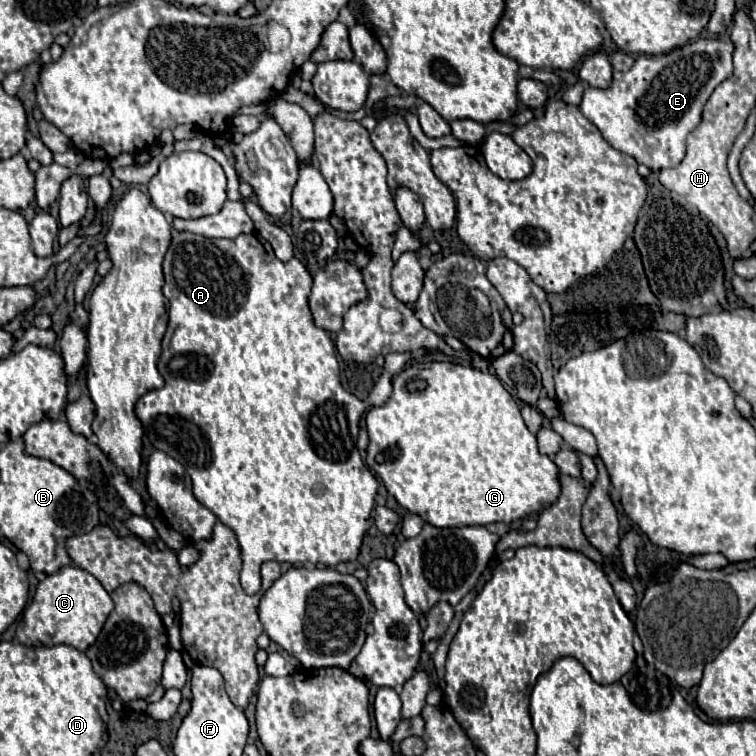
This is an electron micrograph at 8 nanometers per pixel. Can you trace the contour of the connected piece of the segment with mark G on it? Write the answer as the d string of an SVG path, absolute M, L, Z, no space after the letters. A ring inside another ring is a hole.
M418 362L418 364L406 366L402 372L392 376L392 386L394 386L394 394L388 400L388 404L384 404L380 408L370 408L366 414L366 430L368 430L368 438L370 438L370 446L366 452L366 464L384 482L388 494L394 496L402 508L406 508L412 514L418 514L424 522L428 522L436 528L452 528L452 526L472 526L472 524L486 526L492 522L510 524L516 520L538 516L544 508L552 506L558 500L558 496L560 496L558 466L550 458L546 458L538 452L536 436L526 428L516 400L504 390L504 386L500 384L500 380L496 376L482 372L478 368L472 368L468 364Z

